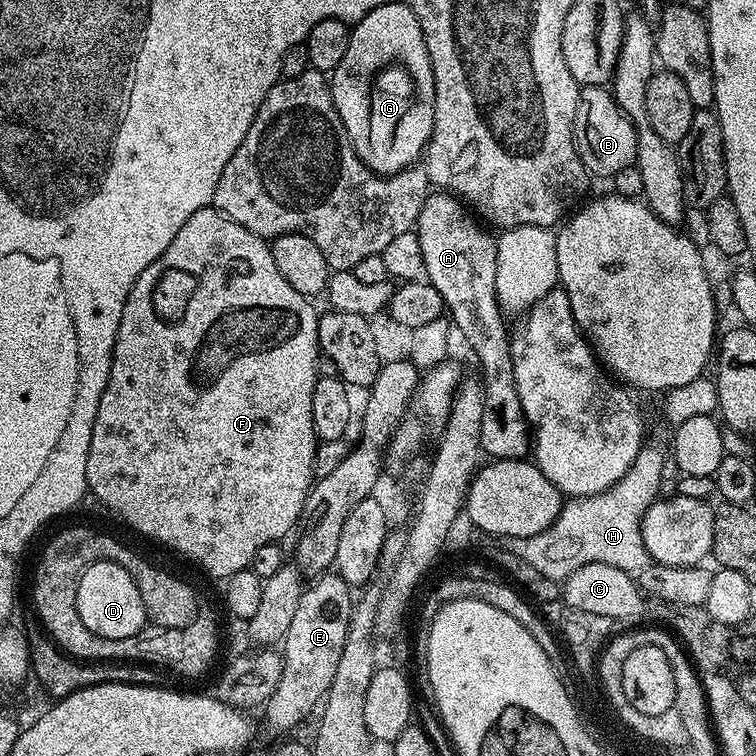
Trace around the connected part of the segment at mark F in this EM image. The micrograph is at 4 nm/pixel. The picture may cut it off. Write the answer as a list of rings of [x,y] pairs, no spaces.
[[[211,206],[190,214],[186,226],[174,234],[174,242],[142,270],[126,298],[126,306],[122,306],[110,378],[106,390],[102,390],[98,414],[94,414],[94,430],[90,434],[90,454],[86,458],[88,492],[96,495],[110,511],[117,512],[134,531],[181,552],[212,576],[227,578],[245,571],[261,546],[283,541],[283,536],[299,525],[308,491],[314,483],[312,471],[318,441],[310,414],[310,398],[314,398],[318,379],[316,363],[322,353],[318,342],[318,312],[312,309],[312,304],[309,297],[298,294],[298,290],[282,278],[278,266],[274,266],[272,250],[265,237],[246,230],[246,226],[238,226],[238,222]]]

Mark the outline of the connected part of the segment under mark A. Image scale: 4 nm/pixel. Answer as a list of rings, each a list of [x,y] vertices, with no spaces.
[[[443,190],[433,191],[429,195],[418,214],[414,230],[418,234],[418,243],[422,245],[427,283],[442,294],[455,331],[460,331],[461,338],[480,359],[478,368],[485,390],[481,453],[492,460],[527,457],[530,452],[530,429],[512,377],[512,355],[508,346],[510,328],[504,325],[506,316],[496,297],[497,237],[457,197]]]

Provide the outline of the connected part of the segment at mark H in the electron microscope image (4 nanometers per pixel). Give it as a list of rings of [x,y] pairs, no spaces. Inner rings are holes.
[[[652,442],[645,443],[632,468],[617,484],[602,494],[577,496],[563,501],[558,518],[546,530],[533,536],[514,536],[505,539],[503,551],[526,558],[546,578],[565,581],[574,570],[590,562],[606,562],[618,570],[638,574],[648,563],[648,545],[644,542],[644,515],[661,495],[660,483],[664,480],[666,452]]]

